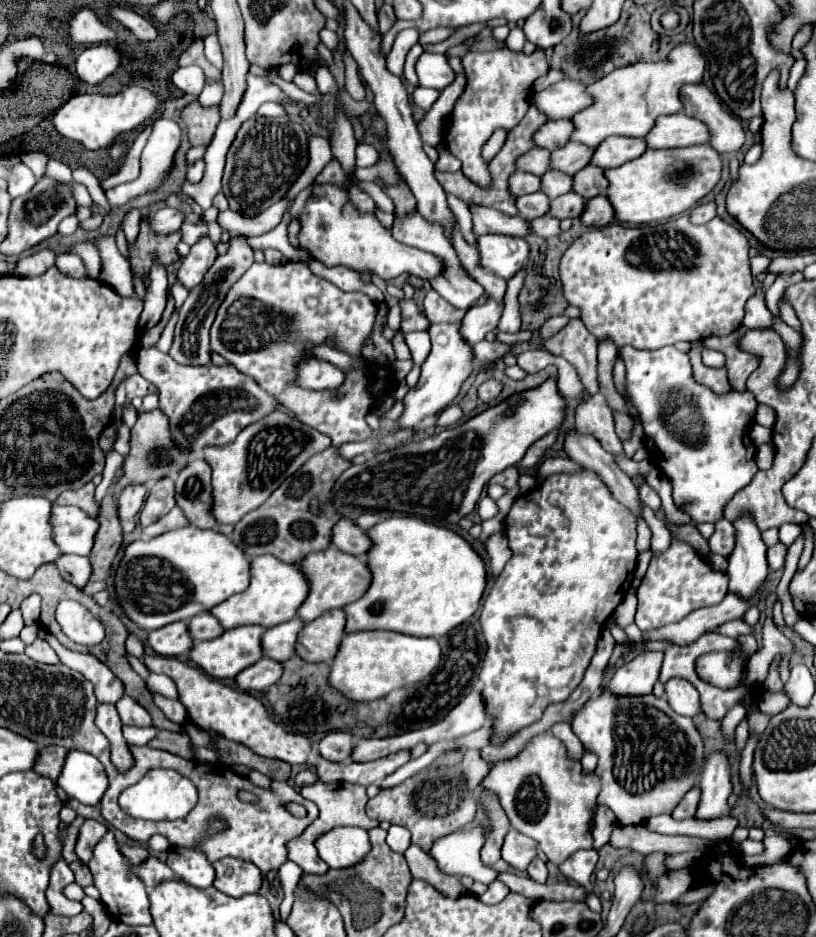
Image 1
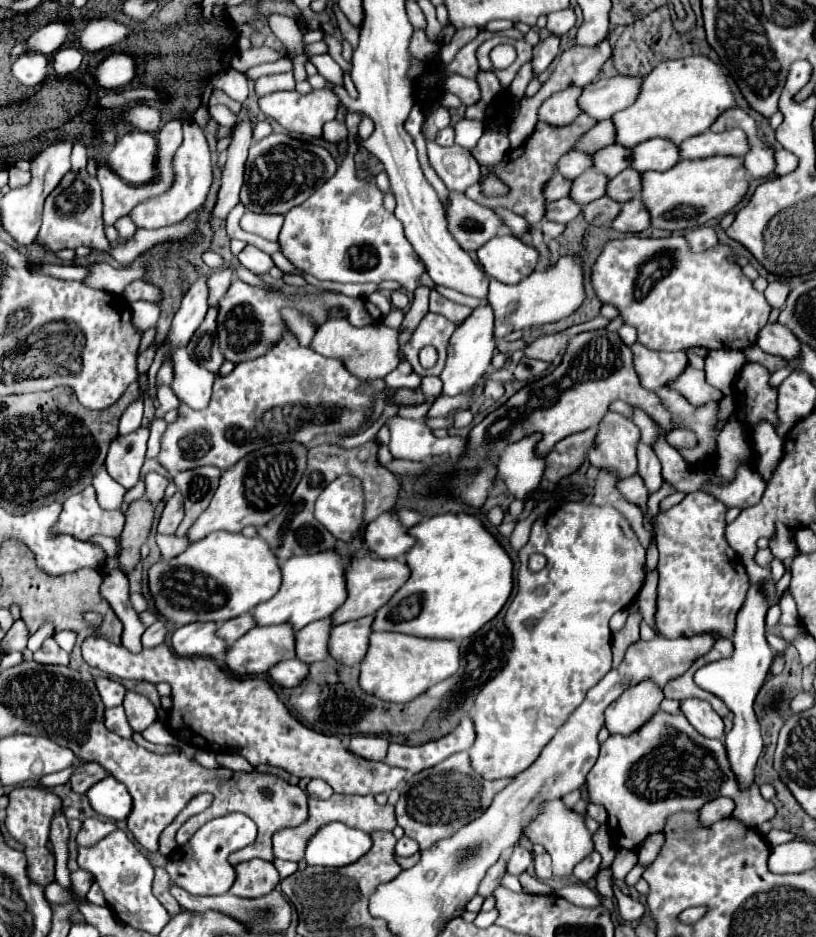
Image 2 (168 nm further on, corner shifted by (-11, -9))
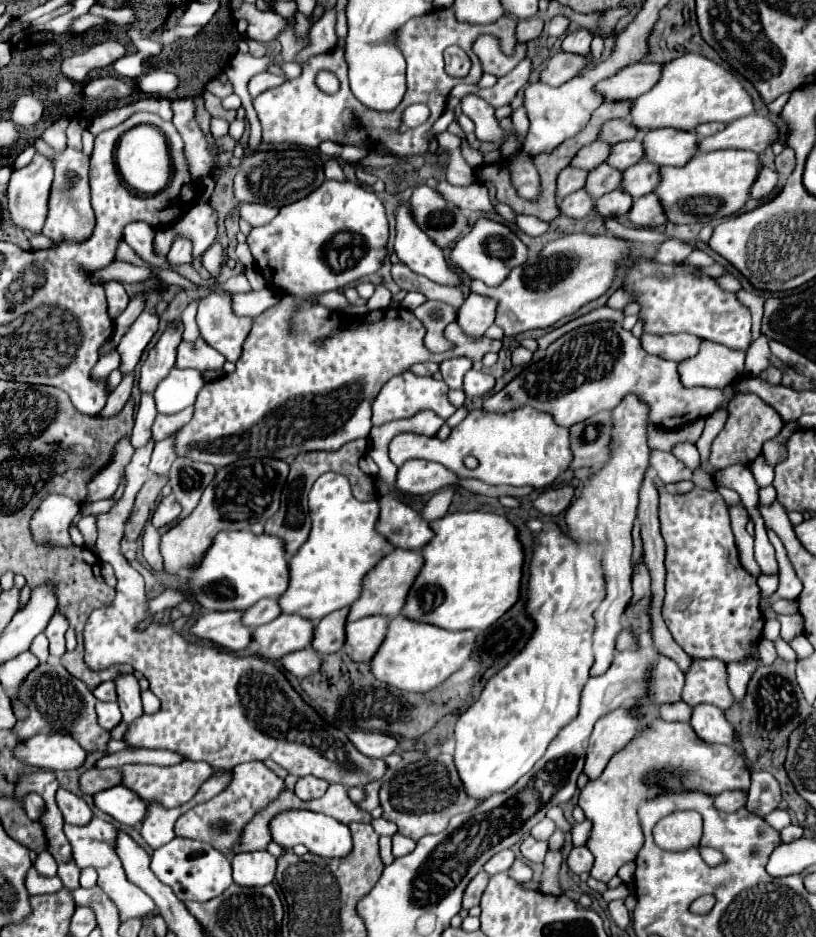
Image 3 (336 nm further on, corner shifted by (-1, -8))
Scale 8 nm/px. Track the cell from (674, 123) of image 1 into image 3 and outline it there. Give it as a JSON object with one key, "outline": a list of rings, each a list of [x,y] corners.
{"outline":[[[748,115],[732,121],[724,131],[700,139],[700,151],[718,151],[718,149],[748,149],[762,153],[772,143],[780,139],[780,129],[764,115]]]}

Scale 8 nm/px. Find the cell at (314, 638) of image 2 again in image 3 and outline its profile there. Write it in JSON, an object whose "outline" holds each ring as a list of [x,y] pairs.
{"outline":[[[340,609],[330,613],[328,617],[320,619],[320,625],[316,625],[316,637],[312,639],[312,647],[318,653],[336,653],[344,647],[346,639],[346,617],[350,609]]]}

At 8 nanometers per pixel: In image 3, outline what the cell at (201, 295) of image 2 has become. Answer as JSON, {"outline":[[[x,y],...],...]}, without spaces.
{"outline":[[[172,323],[156,343],[156,347],[150,351],[150,355],[144,361],[144,367],[140,369],[140,391],[142,393],[154,393],[158,383],[170,373],[170,369],[176,363],[176,347],[182,341],[182,333],[172,333]]]}

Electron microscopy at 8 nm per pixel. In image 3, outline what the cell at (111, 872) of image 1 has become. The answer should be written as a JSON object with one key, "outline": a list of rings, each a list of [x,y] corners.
{"outline":[[[92,817],[92,821],[86,823],[86,825],[64,823],[64,833],[66,833],[68,841],[72,843],[76,865],[80,869],[94,867],[98,871],[98,885],[104,889],[104,893],[108,893],[108,897],[112,897],[112,901],[120,909],[120,919],[122,921],[126,921],[128,917],[144,917],[146,913],[150,913],[156,907],[154,901],[140,887],[126,881],[122,861],[118,859],[118,855],[114,851],[116,849],[116,829],[110,821],[104,821],[100,817]]]}

